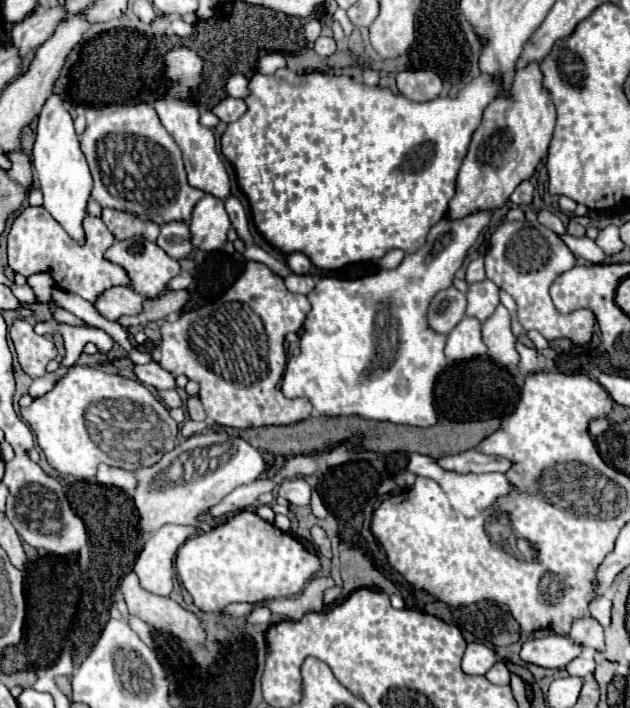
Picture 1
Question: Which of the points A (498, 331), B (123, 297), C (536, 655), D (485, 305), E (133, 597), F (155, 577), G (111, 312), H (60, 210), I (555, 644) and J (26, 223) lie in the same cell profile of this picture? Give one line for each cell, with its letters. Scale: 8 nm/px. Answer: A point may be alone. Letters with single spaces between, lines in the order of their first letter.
A
B G
C I
D
E
F
H
J

